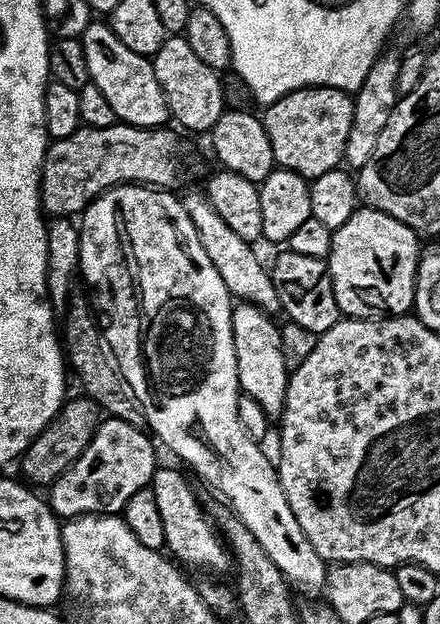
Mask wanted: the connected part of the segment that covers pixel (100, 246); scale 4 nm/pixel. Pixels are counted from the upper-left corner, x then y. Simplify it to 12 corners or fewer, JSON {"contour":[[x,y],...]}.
{"contour":[[174,192],[81,214],[147,429],[296,590],[328,566],[239,422],[231,292]]}

